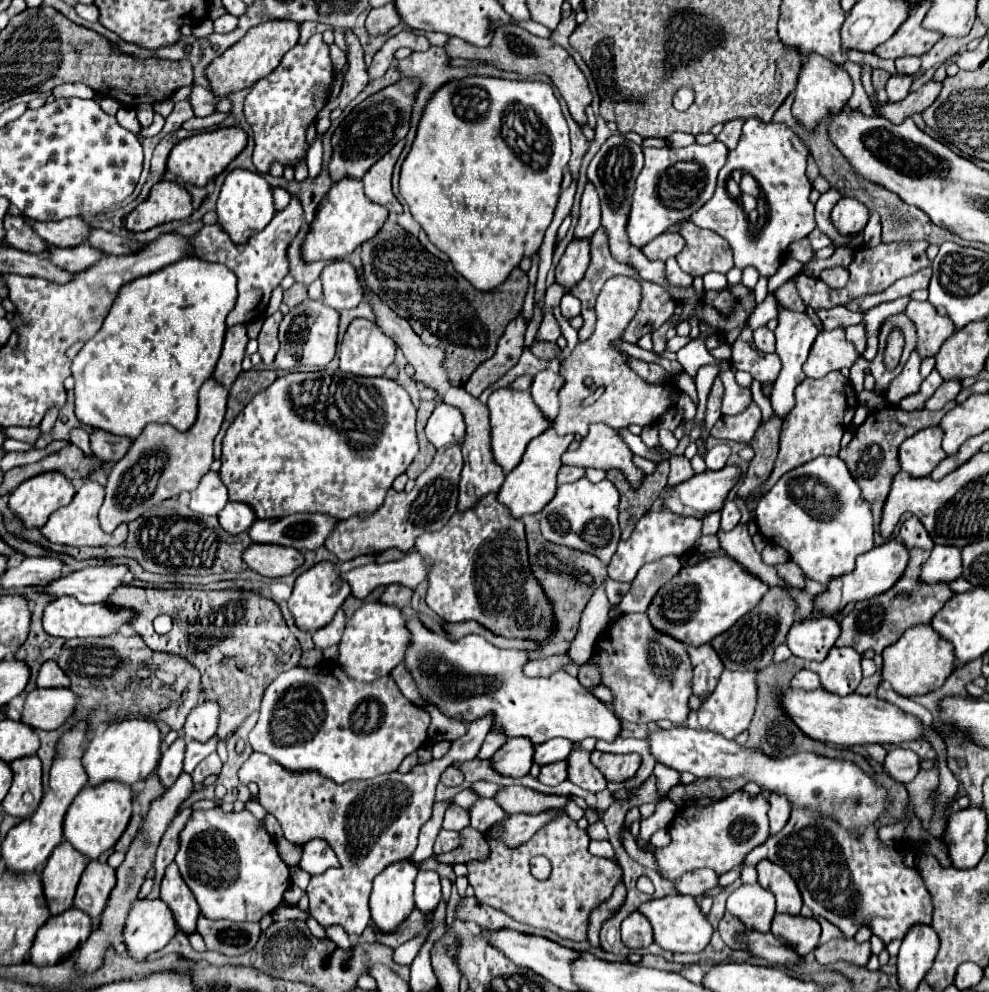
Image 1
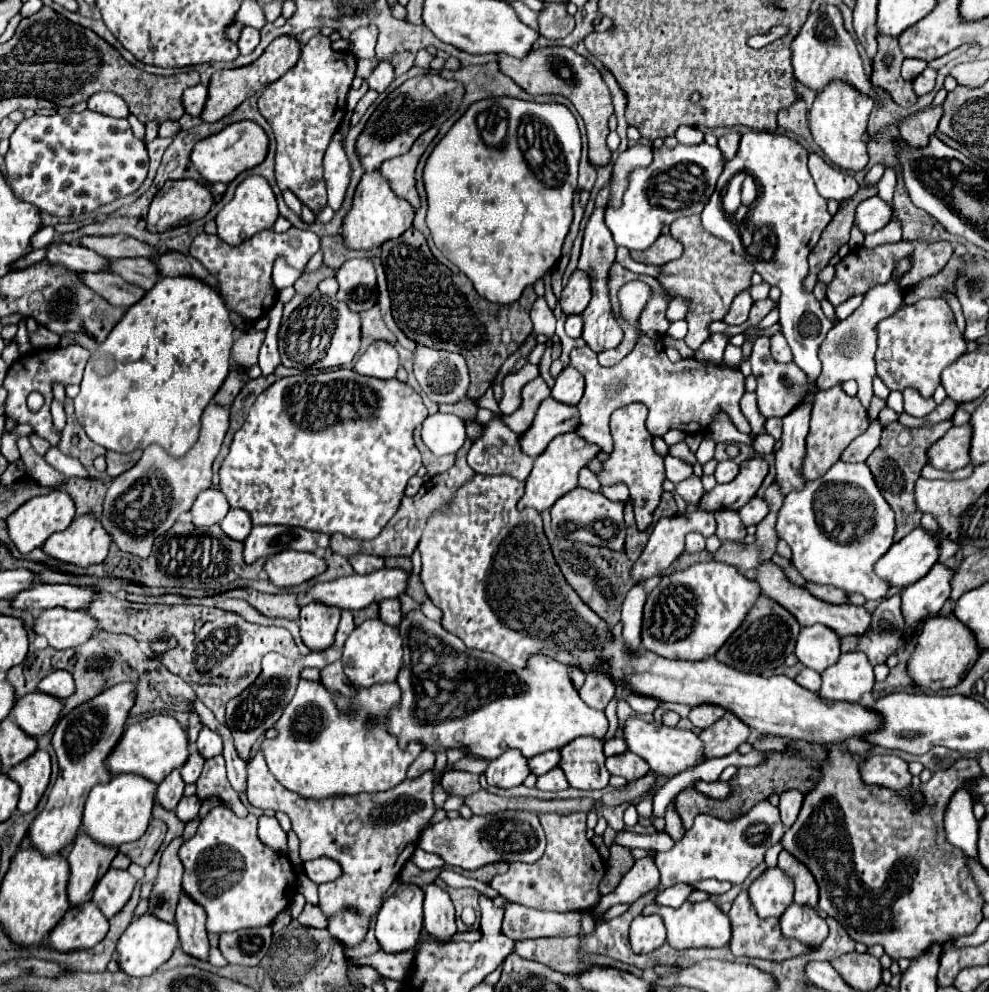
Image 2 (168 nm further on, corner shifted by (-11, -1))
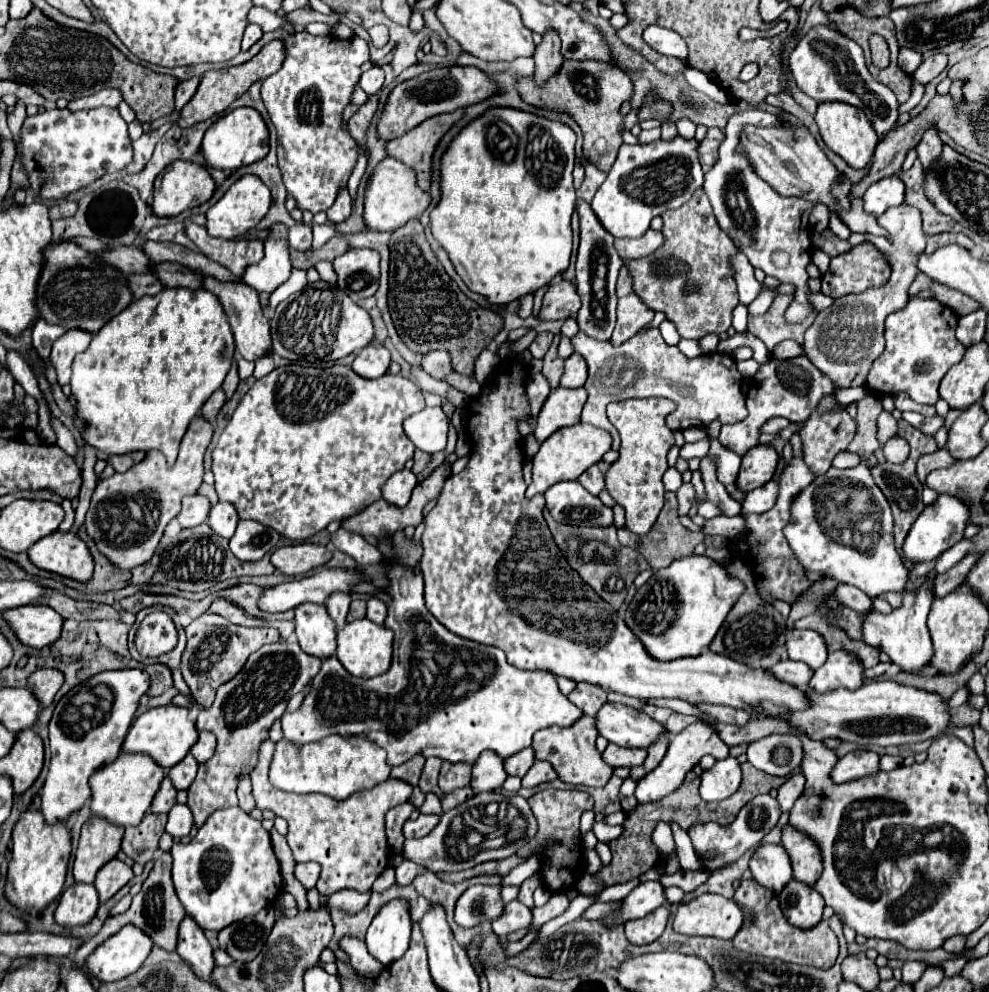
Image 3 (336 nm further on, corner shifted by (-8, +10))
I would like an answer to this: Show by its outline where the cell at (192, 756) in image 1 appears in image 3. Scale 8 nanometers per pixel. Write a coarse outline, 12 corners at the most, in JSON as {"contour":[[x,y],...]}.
{"contour":[[188,753],[168,771],[176,789],[188,789],[198,761]]}

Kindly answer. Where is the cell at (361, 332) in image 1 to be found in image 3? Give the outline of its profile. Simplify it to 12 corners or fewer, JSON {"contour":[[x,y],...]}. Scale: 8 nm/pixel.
{"contour":[[384,345],[358,351],[352,369],[360,377],[384,375],[390,351]]}

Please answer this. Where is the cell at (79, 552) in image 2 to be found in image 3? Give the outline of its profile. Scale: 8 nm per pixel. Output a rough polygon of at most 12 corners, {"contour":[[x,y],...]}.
{"contour":[[54,531],[28,549],[40,569],[78,581],[94,559],[76,533]]}

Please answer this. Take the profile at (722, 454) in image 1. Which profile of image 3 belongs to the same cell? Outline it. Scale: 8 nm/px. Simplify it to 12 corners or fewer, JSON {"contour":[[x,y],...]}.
{"contour":[[712,439],[706,457],[716,463],[718,481],[740,501],[734,487],[740,455]]}

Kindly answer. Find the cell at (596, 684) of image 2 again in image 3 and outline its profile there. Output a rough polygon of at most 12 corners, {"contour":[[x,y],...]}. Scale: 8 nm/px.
{"contour":[[578,683],[568,699],[586,715],[596,715],[606,703],[598,685]]}

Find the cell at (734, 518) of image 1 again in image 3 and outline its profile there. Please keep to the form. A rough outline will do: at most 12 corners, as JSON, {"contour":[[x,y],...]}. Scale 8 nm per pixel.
{"contour":[[778,483],[746,493],[742,513],[764,513],[772,509]]}

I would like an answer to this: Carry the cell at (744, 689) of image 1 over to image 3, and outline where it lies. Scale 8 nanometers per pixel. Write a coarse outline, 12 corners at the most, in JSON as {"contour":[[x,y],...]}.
{"contour":[[696,721],[670,737],[662,763],[638,781],[638,803],[670,795],[704,757],[729,756],[718,731]]}

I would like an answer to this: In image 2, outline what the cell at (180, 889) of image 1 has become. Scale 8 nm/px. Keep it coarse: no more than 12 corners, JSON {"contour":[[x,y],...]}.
{"contour":[[185,894],[175,924],[181,950],[213,966],[227,966],[219,948],[211,948],[205,910]]}

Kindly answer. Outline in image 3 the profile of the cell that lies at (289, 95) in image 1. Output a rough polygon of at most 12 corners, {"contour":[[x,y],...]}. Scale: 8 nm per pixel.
{"contour":[[360,37],[284,39],[262,81],[282,181],[326,211],[358,157],[342,111]]}

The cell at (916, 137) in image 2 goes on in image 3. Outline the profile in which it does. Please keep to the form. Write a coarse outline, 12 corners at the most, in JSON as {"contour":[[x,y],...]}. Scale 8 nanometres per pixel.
{"contour":[[928,127],[916,145],[918,159],[928,169],[942,151],[938,129]]}

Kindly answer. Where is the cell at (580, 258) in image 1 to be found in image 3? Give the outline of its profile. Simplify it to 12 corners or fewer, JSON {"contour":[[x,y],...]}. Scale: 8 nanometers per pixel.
{"contour":[[558,279],[544,295],[540,319],[574,317],[576,285]]}

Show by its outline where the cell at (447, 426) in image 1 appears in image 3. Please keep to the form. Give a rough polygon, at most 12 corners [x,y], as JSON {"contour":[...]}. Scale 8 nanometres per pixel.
{"contour":[[442,407],[404,421],[410,441],[426,453],[446,447],[450,421]]}

